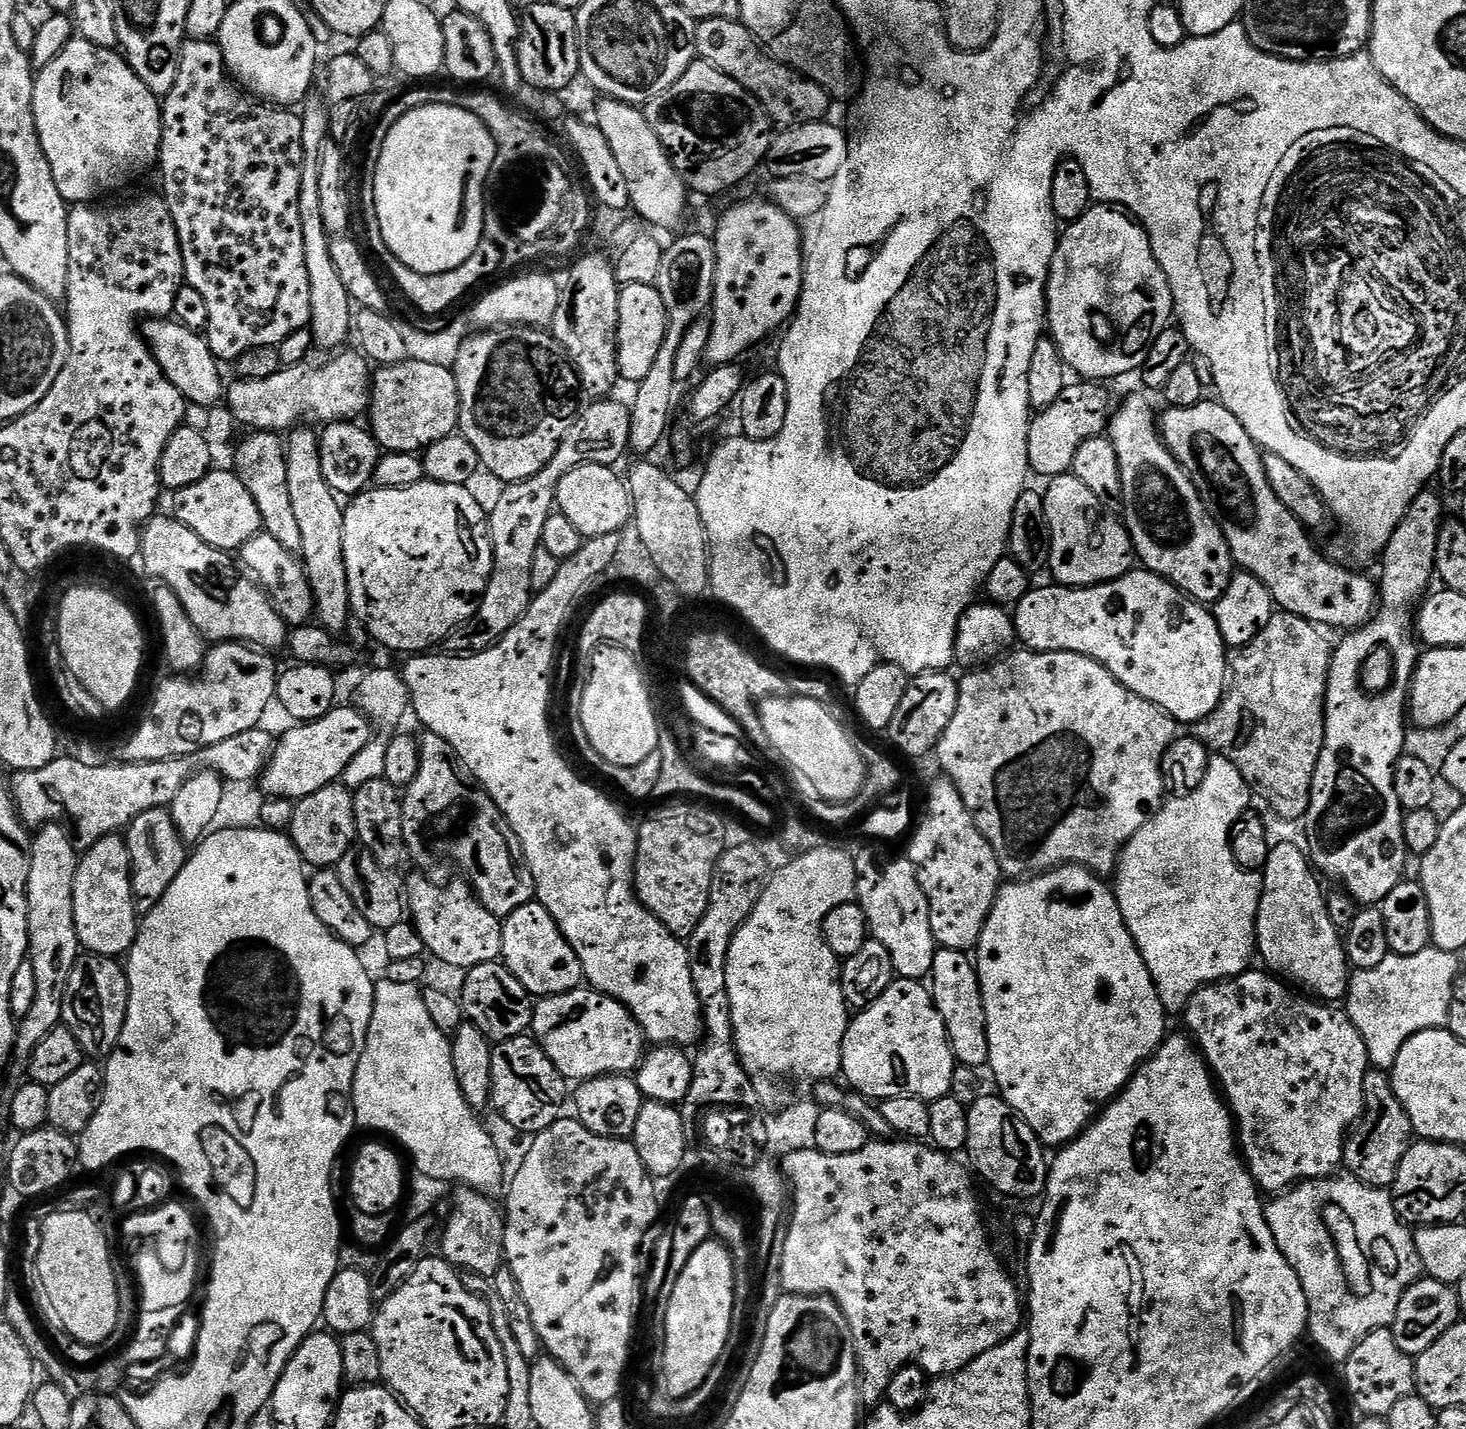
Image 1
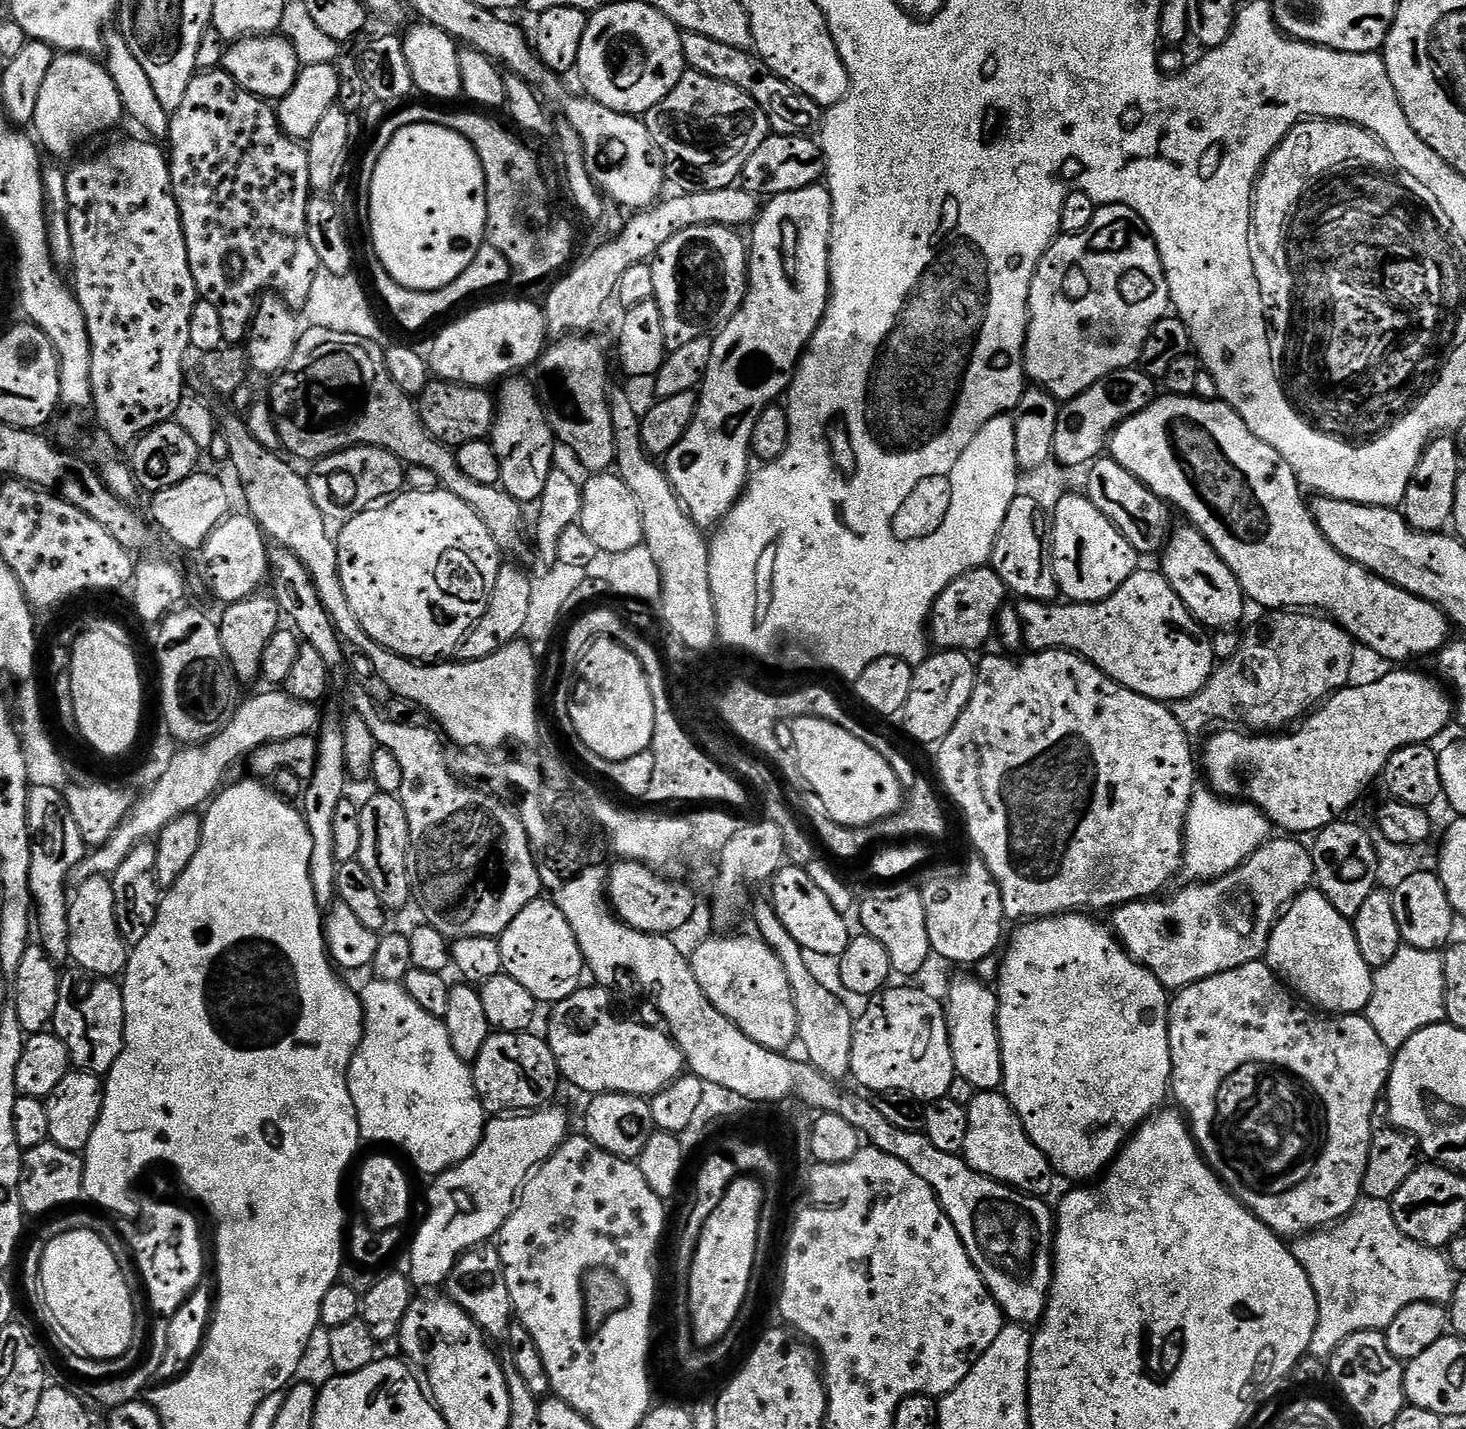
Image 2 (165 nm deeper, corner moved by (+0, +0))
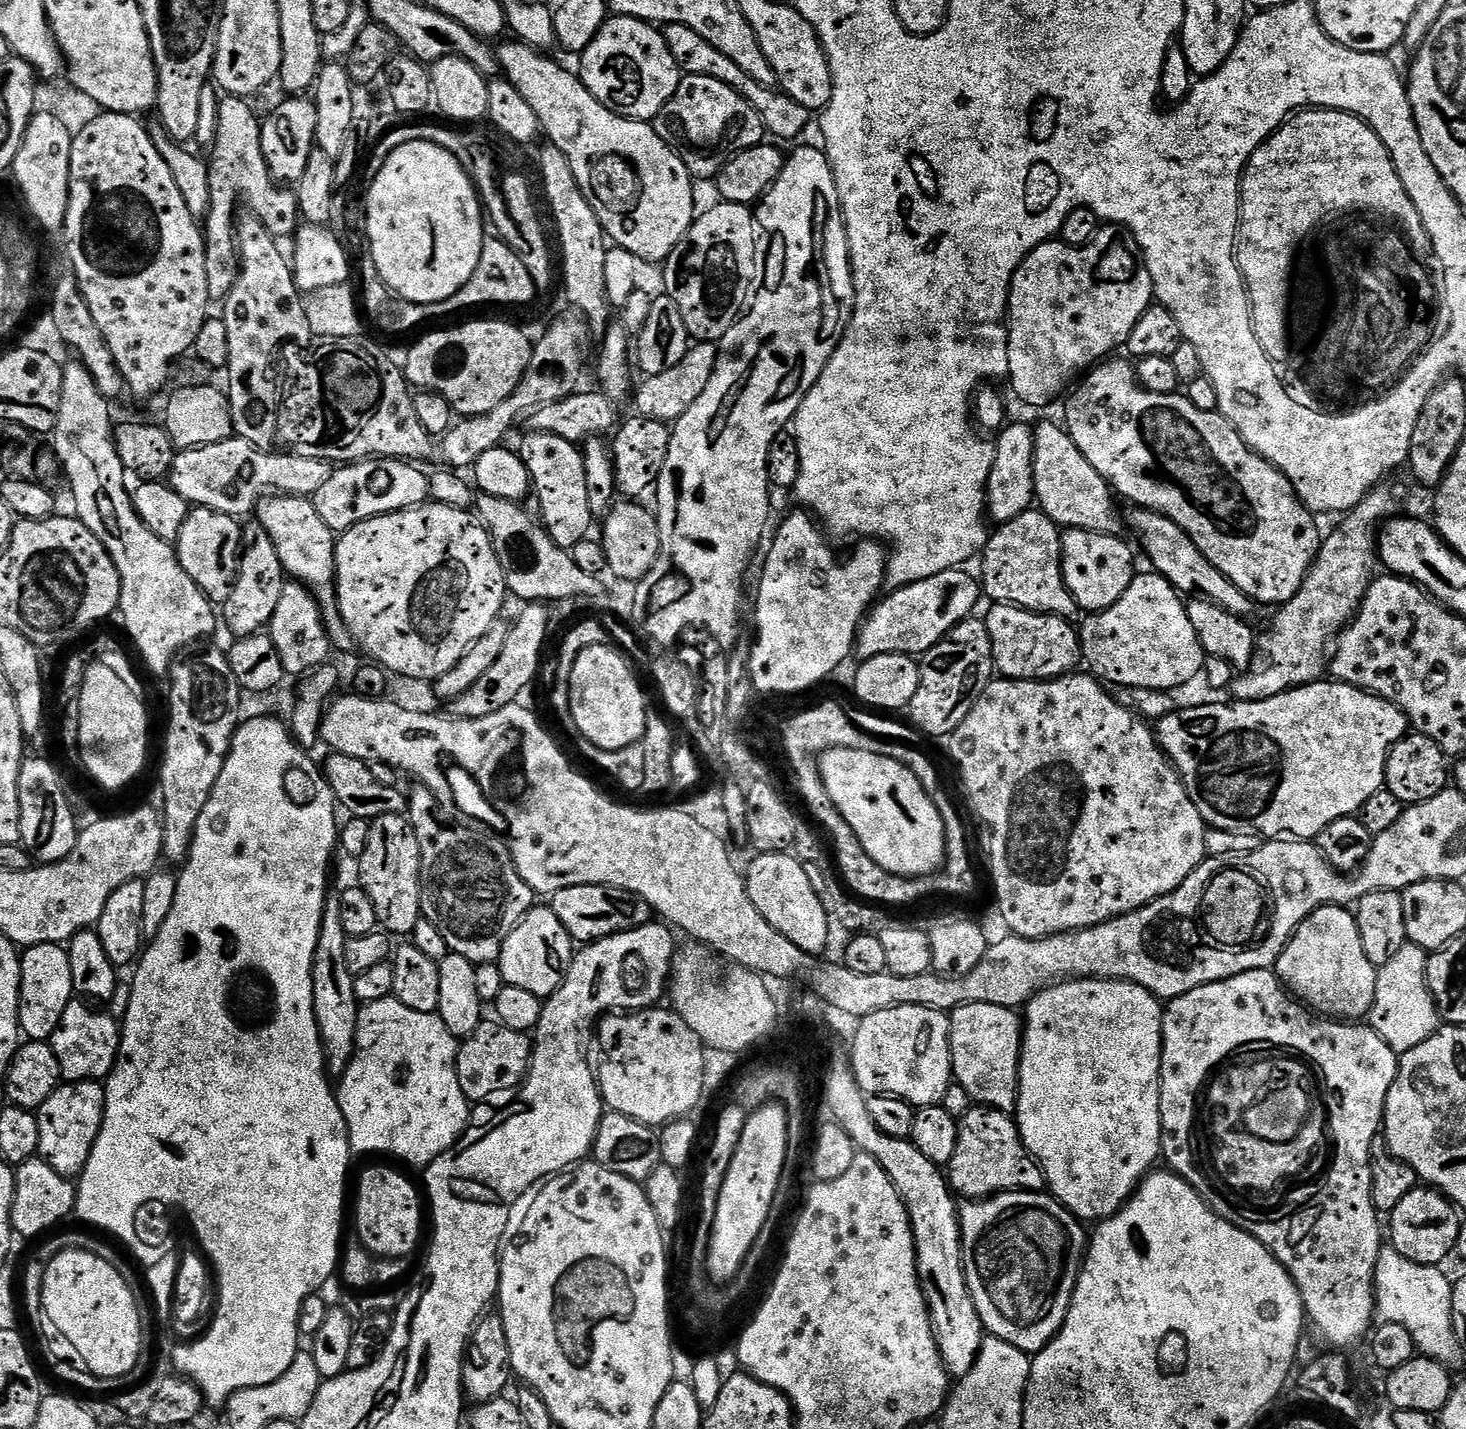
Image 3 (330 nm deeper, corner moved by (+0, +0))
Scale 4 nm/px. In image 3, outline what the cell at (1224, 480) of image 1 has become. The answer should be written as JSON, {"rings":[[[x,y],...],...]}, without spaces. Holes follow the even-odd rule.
{"rings":[[[1108,358],[1095,365],[1083,377],[1083,380],[1085,379],[1084,385],[1076,393],[1073,391],[1067,397],[1069,400],[1066,431],[1068,437],[1074,442],[1074,446],[1078,446],[1078,450],[1082,450],[1086,462],[1090,462],[1090,466],[1094,466],[1094,470],[1098,470],[1098,474],[1102,474],[1102,478],[1117,497],[1125,496],[1129,500],[1127,502],[1129,505],[1137,508],[1148,508],[1152,512],[1157,512],[1173,520],[1192,539],[1194,546],[1198,546],[1201,554],[1215,568],[1222,570],[1222,574],[1226,574],[1226,578],[1230,582],[1234,582],[1234,586],[1238,586],[1238,590],[1245,592],[1252,601],[1260,603],[1261,600],[1264,604],[1279,606],[1290,598],[1294,598],[1294,594],[1298,594],[1298,590],[1304,585],[1304,580],[1308,576],[1308,569],[1316,562],[1316,554],[1320,551],[1322,543],[1322,532],[1316,529],[1317,517],[1309,512],[1308,507],[1298,498],[1298,494],[1292,483],[1286,478],[1286,474],[1282,474],[1269,460],[1258,455],[1240,437],[1234,425],[1226,417],[1220,415],[1219,411],[1198,410],[1198,407],[1192,405],[1187,395],[1184,394],[1167,396],[1166,394],[1148,392],[1140,387],[1140,379],[1136,376],[1133,361],[1128,358],[1116,359]]]}

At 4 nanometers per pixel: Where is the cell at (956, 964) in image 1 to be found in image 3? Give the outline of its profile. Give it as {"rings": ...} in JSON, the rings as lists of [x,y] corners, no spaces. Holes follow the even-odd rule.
{"rings":[[[963,1004],[950,1013],[952,1075],[977,1105],[1011,1113],[1020,1093],[1020,1050],[1024,1045],[1022,1016],[1015,1008]]]}

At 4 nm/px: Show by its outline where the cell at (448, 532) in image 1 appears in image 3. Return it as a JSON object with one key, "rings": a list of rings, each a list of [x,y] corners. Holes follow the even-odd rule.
{"rings":[[[429,502],[418,508],[407,508],[404,512],[391,512],[385,516],[375,516],[355,524],[345,532],[339,533],[336,541],[336,601],[340,607],[342,618],[350,630],[353,641],[364,647],[364,652],[381,668],[389,673],[397,672],[408,680],[428,680],[434,682],[442,678],[468,653],[470,646],[490,630],[490,626],[501,619],[500,611],[504,608],[504,596],[509,595],[508,584],[504,581],[504,571],[494,554],[492,540],[488,536],[488,529],[471,511],[462,508],[451,508],[445,504]]]}

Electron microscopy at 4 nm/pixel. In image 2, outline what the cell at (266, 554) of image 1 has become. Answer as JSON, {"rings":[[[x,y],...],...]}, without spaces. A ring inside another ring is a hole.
{"rings":[[[229,515],[228,519],[223,520],[206,538],[202,549],[208,580],[212,583],[213,592],[224,606],[237,604],[240,600],[257,595],[263,589],[260,587],[263,586],[264,579],[269,579],[270,576],[268,565],[270,544],[264,531],[251,515],[236,515]]]}

